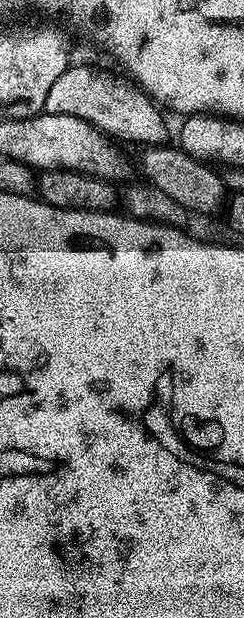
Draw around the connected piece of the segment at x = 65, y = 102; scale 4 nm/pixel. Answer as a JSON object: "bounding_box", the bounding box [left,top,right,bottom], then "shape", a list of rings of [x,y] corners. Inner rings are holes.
{"bounding_box":[44,64,168,147],"shape":[[[72,64],[51,85],[47,101],[44,102],[44,112],[79,117],[121,143],[141,143],[143,147],[164,144],[168,140],[167,125],[159,111],[160,106],[140,84],[123,77],[95,67]]]}

